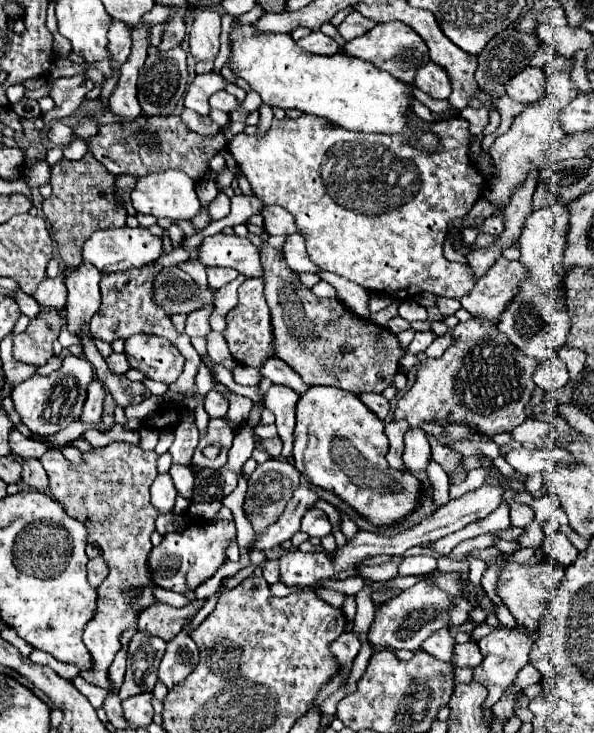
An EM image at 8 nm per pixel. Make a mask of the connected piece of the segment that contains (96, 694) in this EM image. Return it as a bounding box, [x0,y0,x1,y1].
[74,677,108,709]

